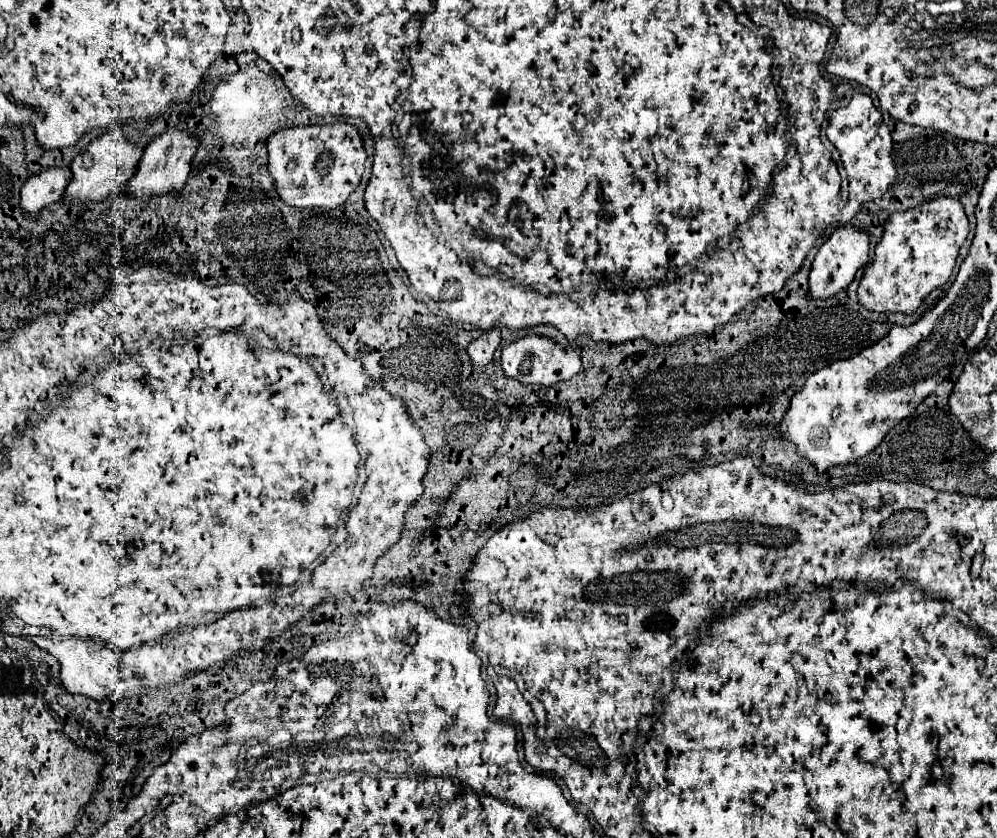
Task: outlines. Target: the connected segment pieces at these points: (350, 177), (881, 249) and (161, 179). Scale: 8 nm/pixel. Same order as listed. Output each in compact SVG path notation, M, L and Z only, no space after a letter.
M328 123L328 125L296 125L288 129L280 129L268 139L268 153L270 153L270 163L268 171L274 177L274 185L282 201L290 207L298 209L336 209L340 207L350 193L360 185L360 177L364 173L364 163L366 163L366 151L364 151L364 141L358 131L358 127L350 123Z
M932 199L904 213L894 213L860 281L860 303L876 313L914 313L928 293L950 279L968 231L968 217L958 199Z
M170 127L162 135L154 137L150 141L150 145L144 149L136 175L128 183L130 193L138 201L148 201L152 195L166 195L172 191L180 191L188 179L188 173L192 171L190 163L192 163L192 157L196 153L198 145L200 145L200 139L196 135L176 129L176 127Z

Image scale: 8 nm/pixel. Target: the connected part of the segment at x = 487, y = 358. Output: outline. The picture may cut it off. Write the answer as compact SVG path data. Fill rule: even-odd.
M494 327L490 331L484 331L482 335L478 335L470 345L468 345L468 355L472 359L472 363L476 367L484 367L492 361L492 355L496 351L496 347L500 345L502 337L500 337L500 329Z

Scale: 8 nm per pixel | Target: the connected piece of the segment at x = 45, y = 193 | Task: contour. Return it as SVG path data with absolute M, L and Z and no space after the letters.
M48 167L36 175L30 175L22 187L22 209L32 219L40 209L62 199L62 191L66 191L68 181L68 167Z

